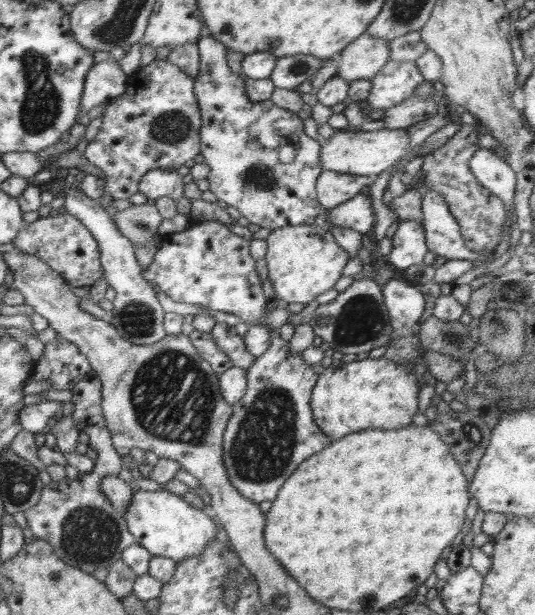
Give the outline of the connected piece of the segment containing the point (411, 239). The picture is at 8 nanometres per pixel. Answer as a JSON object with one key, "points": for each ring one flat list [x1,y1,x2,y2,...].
{"points":[[415,220,399,221,391,240,389,268,406,270,414,264,421,264,428,252,423,225]]}

